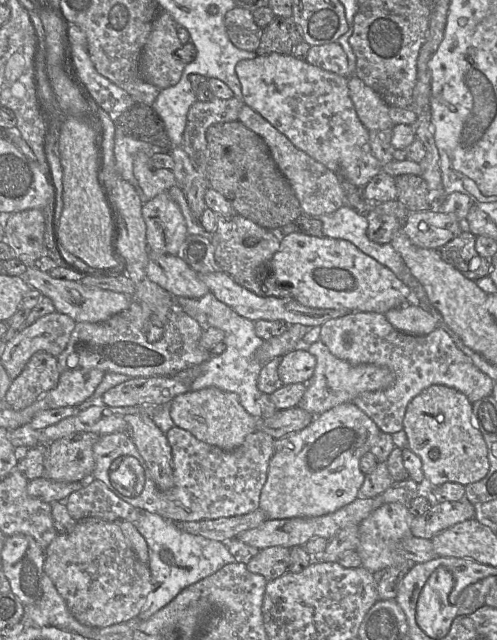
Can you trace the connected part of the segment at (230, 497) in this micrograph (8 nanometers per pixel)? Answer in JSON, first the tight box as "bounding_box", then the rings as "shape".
{"bounding_box":[92,426,275,522],"shape":[[[173,426],[166,438],[171,447],[174,486],[161,491],[151,479],[149,469],[139,454],[135,444],[127,432],[118,432],[98,438],[93,446],[95,466],[92,478],[104,483],[112,492],[139,511],[162,516],[172,522],[212,520],[233,517],[253,512],[259,508],[262,488],[267,479],[269,461],[274,452],[275,439],[269,434],[256,430],[247,435],[243,443],[230,452],[217,446],[198,440],[190,432]]]}

